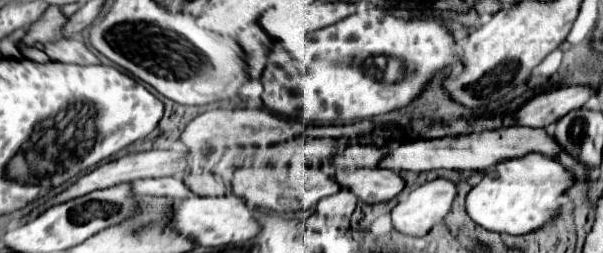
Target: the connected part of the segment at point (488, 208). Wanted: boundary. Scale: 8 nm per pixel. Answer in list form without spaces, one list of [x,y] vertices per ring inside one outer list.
[[[528,153],[518,159],[504,159],[486,171],[468,195],[466,195],[466,213],[472,221],[482,225],[488,231],[524,235],[536,231],[546,221],[550,221],[556,211],[556,199],[572,185],[572,173],[566,171],[558,161],[542,153]]]

